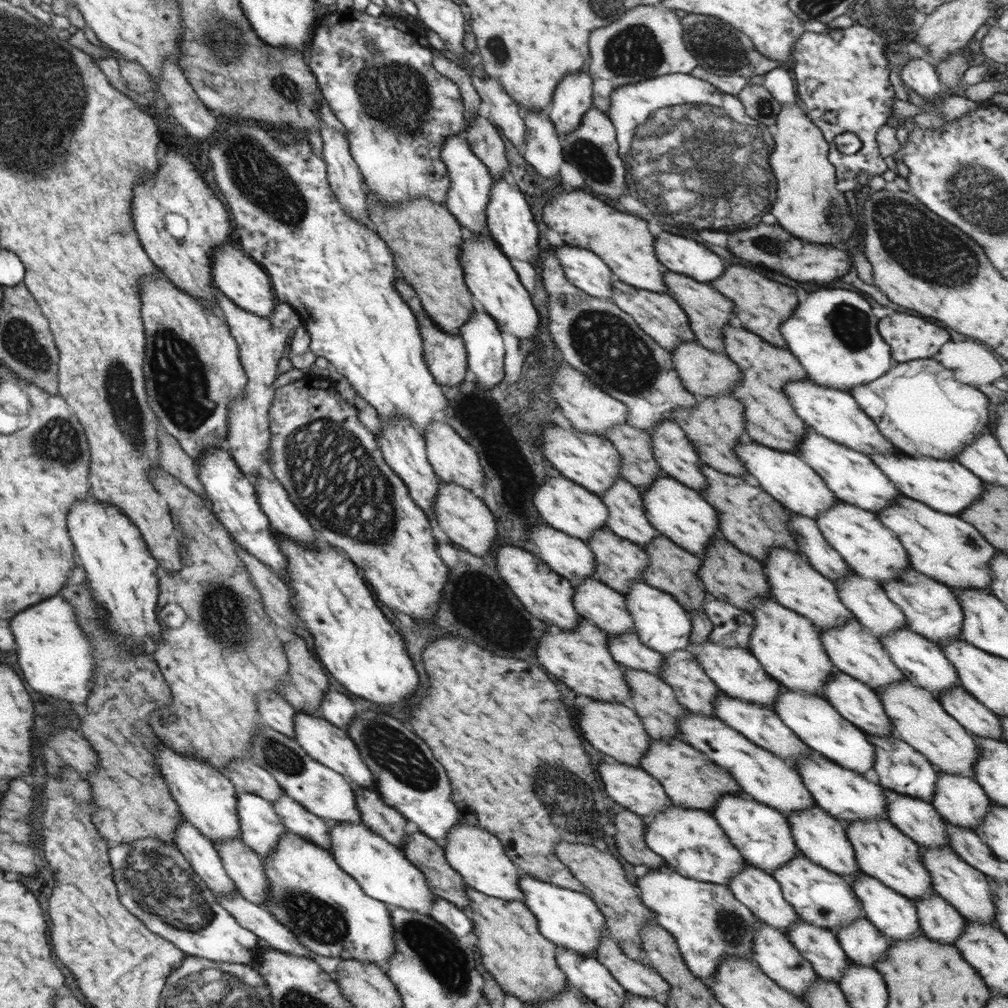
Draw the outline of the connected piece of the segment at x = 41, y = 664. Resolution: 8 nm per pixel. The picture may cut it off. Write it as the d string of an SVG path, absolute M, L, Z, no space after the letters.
M54 596L46 602L40 602L38 606L30 606L30 610L14 618L14 634L18 634L18 664L24 673L26 682L30 682L34 690L56 699L66 700L81 710L81 707L86 705L92 696L92 685L90 685L92 684L92 670L94 670L92 651L96 654L96 650L93 650L93 640L85 634L84 627L80 625L76 607L72 605L72 602L69 600L66 602L64 598Z

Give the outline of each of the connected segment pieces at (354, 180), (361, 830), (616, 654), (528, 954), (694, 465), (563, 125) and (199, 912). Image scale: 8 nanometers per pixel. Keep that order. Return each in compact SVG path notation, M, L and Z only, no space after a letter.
M322 126L322 156L326 164L327 179L336 193L339 203L359 223L371 226L369 210L366 208L366 187L358 169L358 163L350 154L347 138L334 128Z
M330 822L331 832L330 843L332 843L331 856L336 860L338 866L342 868L343 872L350 875L351 878L356 880L360 889L372 898L384 902L386 905L396 906L402 910L410 910L414 914L424 914L430 916L430 910L434 906L435 900L440 897L435 896L430 887L426 885L426 877L418 870L413 863L410 863L406 856L398 847L389 844L385 838L370 830L363 823L355 825L354 823L336 823Z
M634 631L607 637L609 653L621 666L659 676L663 655L642 644Z
M466 887L469 903L463 909L472 921L482 964L504 994L517 996L523 1004L539 1005L568 988L568 979L557 963L557 946L540 934L538 921L520 901L488 896Z
M666 420L648 434L652 439L654 458L663 472L688 488L704 492L707 487L701 471L704 464L682 428L674 421Z
M584 72L565 74L554 89L546 110L560 136L573 133L581 125L584 113L593 106L592 78Z
M144 837L134 844L116 844L110 854L114 854L114 878L118 878L122 902L146 927L175 943L187 956L255 967L261 956L260 938L242 927L232 912L217 904L215 894L194 873L176 846Z

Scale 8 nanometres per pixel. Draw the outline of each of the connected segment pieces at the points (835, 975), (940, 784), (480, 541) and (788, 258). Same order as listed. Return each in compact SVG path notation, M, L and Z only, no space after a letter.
M798 919L786 934L796 950L813 966L818 977L839 985L849 958L836 933Z
M938 770L931 803L950 824L975 832L992 801L974 778Z
M439 480L437 484L434 516L438 526L450 538L453 545L469 551L473 555L488 557L496 544L498 519L491 503L474 496L467 488L451 482Z
M750 223L742 230L732 230L730 232L710 232L703 229L699 235L709 244L722 246L734 252L736 256L744 260L768 266L776 272L780 272L792 280L798 282L820 282L820 286L832 286L837 278L841 278L850 270L850 258L846 252L836 250L832 246L818 246L818 243L800 242L798 238L792 236L780 225L768 225L760 223Z

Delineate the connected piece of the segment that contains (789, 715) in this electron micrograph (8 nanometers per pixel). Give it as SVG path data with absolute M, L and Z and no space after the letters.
M781 685L781 693L777 696L773 710L782 722L785 722L786 726L812 750L818 751L845 769L857 771L863 775L874 766L873 743L860 727L842 718L842 715L838 714L838 711L825 698L793 691Z

